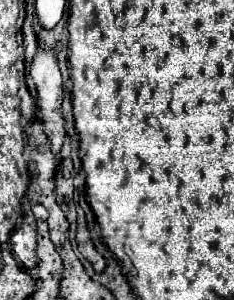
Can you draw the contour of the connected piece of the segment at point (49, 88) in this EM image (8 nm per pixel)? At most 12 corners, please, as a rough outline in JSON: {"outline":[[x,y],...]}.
{"outline":[[40,48],[30,78],[54,158],[66,142],[56,52]]}

